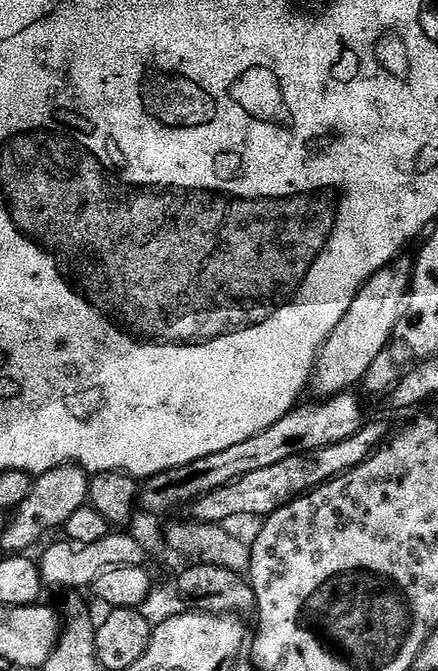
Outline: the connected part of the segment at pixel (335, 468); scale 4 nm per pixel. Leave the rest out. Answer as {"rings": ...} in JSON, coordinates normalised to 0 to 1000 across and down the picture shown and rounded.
{"rings":[[[840,629],[781,659],[728,668],[715,674],[694,674],[671,683],[653,683],[653,689],[626,689],[626,694],[578,700],[571,706],[553,706],[553,712],[534,712],[534,718],[516,718],[516,724],[498,724],[493,730],[461,736],[427,753],[427,773],[450,775],[463,781],[511,781],[530,778],[521,775],[534,773],[537,769],[610,772],[660,745],[671,745],[712,732],[726,723],[742,721],[765,709],[779,709],[783,703],[838,686],[870,662],[879,660],[888,648],[884,644],[881,633]]]}

